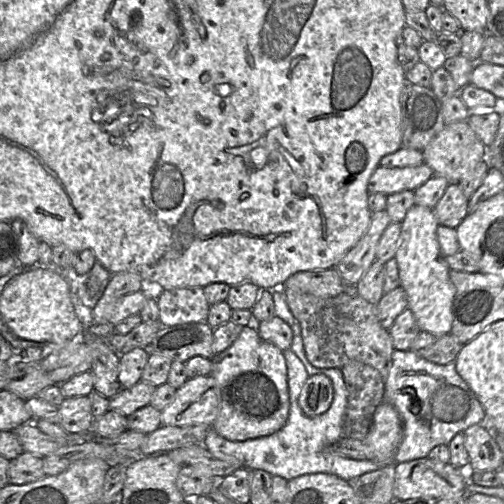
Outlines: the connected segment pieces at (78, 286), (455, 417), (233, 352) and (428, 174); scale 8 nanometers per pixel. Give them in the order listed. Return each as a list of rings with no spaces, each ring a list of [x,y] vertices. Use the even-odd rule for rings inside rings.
[[[97,260],[86,274],[78,275],[73,268],[60,271],[65,271],[65,277],[69,281],[70,296],[76,294],[81,302],[90,309],[95,307],[112,276],[112,273]]]
[[[394,350],[392,354],[392,367],[389,371],[388,377],[384,381],[385,384],[385,391],[384,391],[384,399],[383,401],[392,405],[397,412],[399,413],[400,419],[403,424],[403,430],[404,430],[404,436],[403,440],[397,450],[397,453],[394,458],[394,464],[391,464],[392,466],[395,466],[397,463],[402,462],[409,462],[412,460],[420,459],[420,458],[427,458],[431,450],[438,446],[438,445],[446,445],[448,446],[452,439],[459,433],[463,433],[467,428],[470,426],[481,424],[485,418],[485,411],[479,402],[478,398],[476,397],[475,393],[471,390],[471,388],[468,386],[468,384],[462,379],[462,377],[458,374],[456,371],[455,363],[452,362],[447,365],[438,365],[434,364],[432,362],[427,361],[426,359],[418,356],[412,351],[399,351]]]
[[[255,324],[243,327],[236,341],[212,359],[211,375],[219,388],[219,410],[211,428],[229,441],[268,436],[287,422],[290,396],[284,353],[263,340]]]
[[[426,163],[414,167],[385,167],[379,165],[368,181],[369,193],[390,195],[405,190],[415,191],[434,175]]]

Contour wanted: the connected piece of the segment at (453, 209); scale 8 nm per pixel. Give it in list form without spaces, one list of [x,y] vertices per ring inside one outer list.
[[[450,183],[441,199],[433,208],[439,223],[450,228],[457,228],[468,214],[469,199],[456,183]]]

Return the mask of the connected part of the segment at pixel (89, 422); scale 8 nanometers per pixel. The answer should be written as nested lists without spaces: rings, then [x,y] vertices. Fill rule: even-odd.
[[[89,396],[64,398],[59,408],[59,425],[68,434],[91,434],[94,417]]]

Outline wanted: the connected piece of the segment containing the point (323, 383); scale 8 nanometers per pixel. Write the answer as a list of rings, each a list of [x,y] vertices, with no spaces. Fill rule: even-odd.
[[[323,374],[313,375],[303,385],[298,404],[308,417],[316,417],[325,413],[334,398],[332,381]]]

